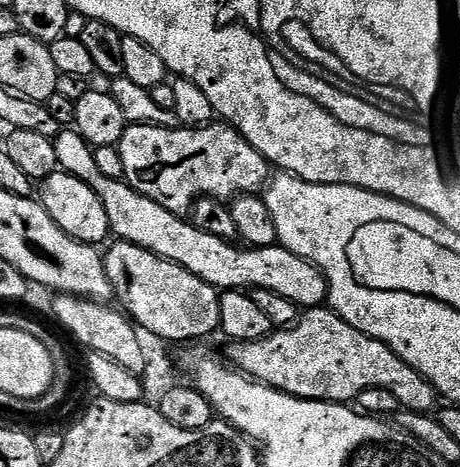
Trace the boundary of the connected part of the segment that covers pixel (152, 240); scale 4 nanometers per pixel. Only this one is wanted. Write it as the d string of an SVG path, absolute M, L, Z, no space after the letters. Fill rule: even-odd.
M63 129L56 138L58 148L58 165L61 170L69 175L80 177L80 181L89 183L90 188L100 197L104 205L104 213L108 213L110 230L121 242L135 243L152 253L156 253L165 259L171 259L174 263L179 263L184 269L191 271L196 277L200 277L206 283L219 289L261 289L263 291L275 291L280 297L288 297L299 309L309 309L311 307L321 307L327 302L328 288L326 286L326 276L309 263L307 259L300 258L296 253L292 253L288 248L275 245L272 247L259 247L257 249L244 249L234 247L233 242L226 242L218 236L212 236L207 232L195 227L185 218L173 215L168 209L164 209L156 201L144 197L136 189L132 189L129 183L122 179L104 177L100 171L94 156L95 148L87 143L86 138L76 129Z

